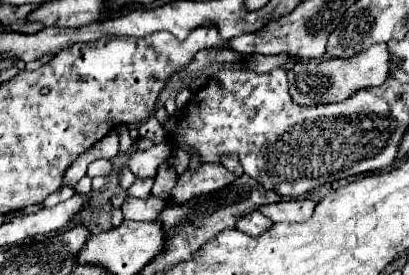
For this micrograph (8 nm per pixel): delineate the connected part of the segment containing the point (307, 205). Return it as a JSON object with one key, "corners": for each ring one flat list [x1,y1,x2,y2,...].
{"corners":[[282,199,278,203,272,205,262,205,258,207,258,211,262,211,262,215,266,215,272,223,302,223,306,219,310,219,310,215,314,213,316,203,312,199]]}

